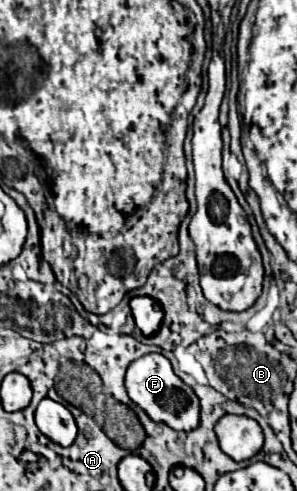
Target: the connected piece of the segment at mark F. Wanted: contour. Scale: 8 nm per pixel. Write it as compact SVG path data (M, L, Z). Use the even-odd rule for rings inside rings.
M148 353L130 363L126 373L126 391L130 399L148 413L156 423L166 423L176 431L192 431L200 423L200 399L196 393L172 371L170 361L160 353Z

